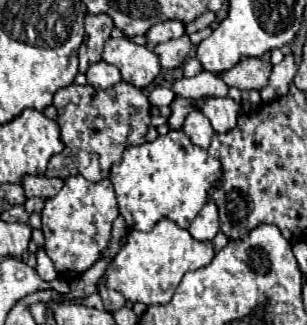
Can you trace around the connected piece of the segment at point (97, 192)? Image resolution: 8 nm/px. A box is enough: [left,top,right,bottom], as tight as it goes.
[43,174,119,278]

